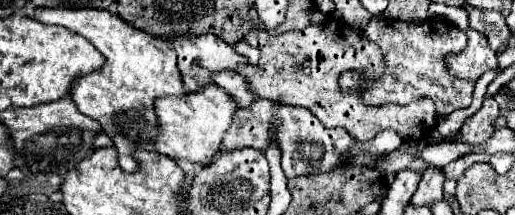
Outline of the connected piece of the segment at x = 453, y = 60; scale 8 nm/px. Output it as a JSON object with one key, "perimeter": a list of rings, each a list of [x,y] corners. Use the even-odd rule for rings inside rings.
{"perimeter":[[[468,29],[468,47],[456,55],[448,55],[448,71],[458,79],[478,81],[488,69],[496,69],[496,53],[488,47],[488,41],[478,31]]]}

